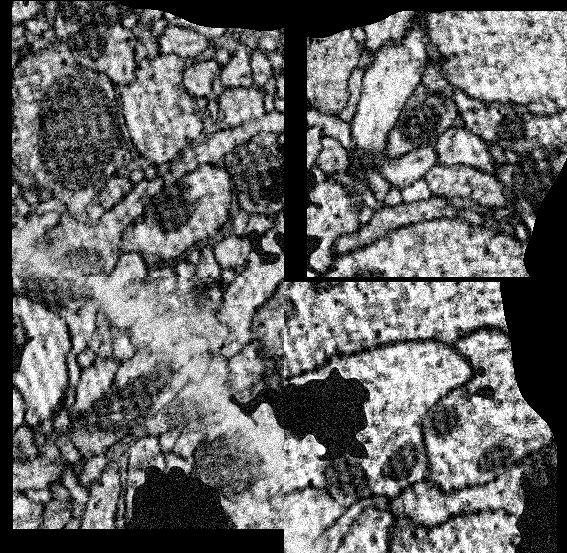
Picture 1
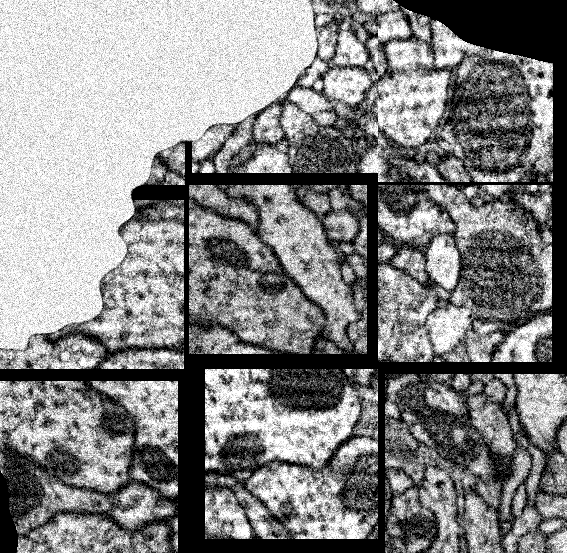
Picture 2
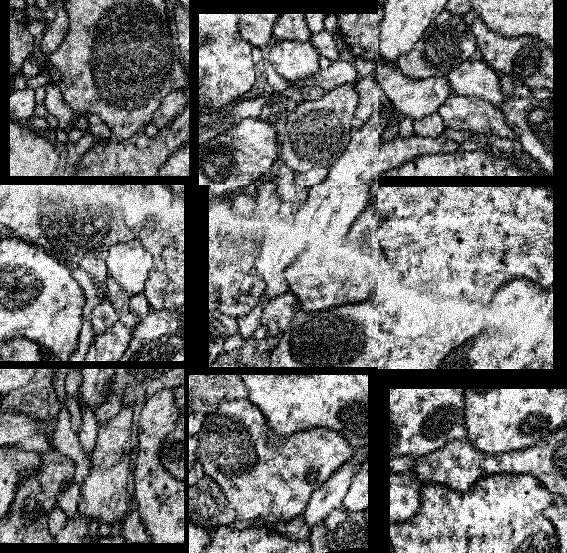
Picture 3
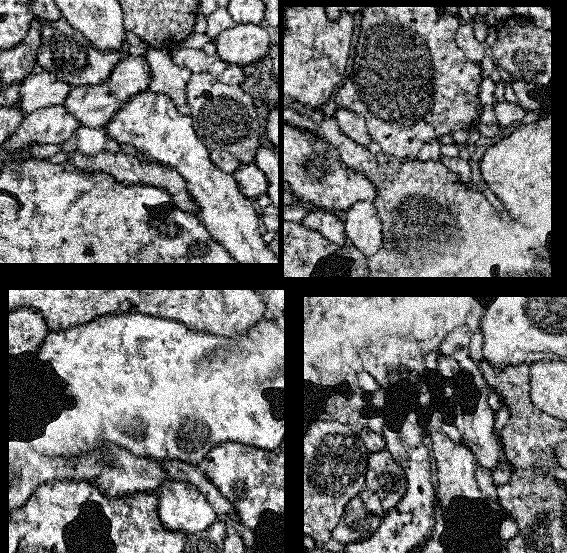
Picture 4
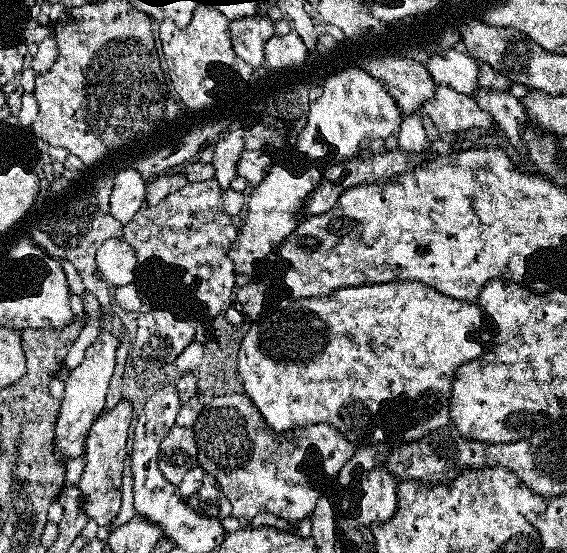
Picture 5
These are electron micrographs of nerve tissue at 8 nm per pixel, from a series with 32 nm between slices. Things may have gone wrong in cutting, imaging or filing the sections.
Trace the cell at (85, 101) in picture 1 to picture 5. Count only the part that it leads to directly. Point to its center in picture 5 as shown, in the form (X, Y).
(107, 100)

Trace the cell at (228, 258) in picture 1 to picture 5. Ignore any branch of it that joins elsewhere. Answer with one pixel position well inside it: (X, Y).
(254, 164)

